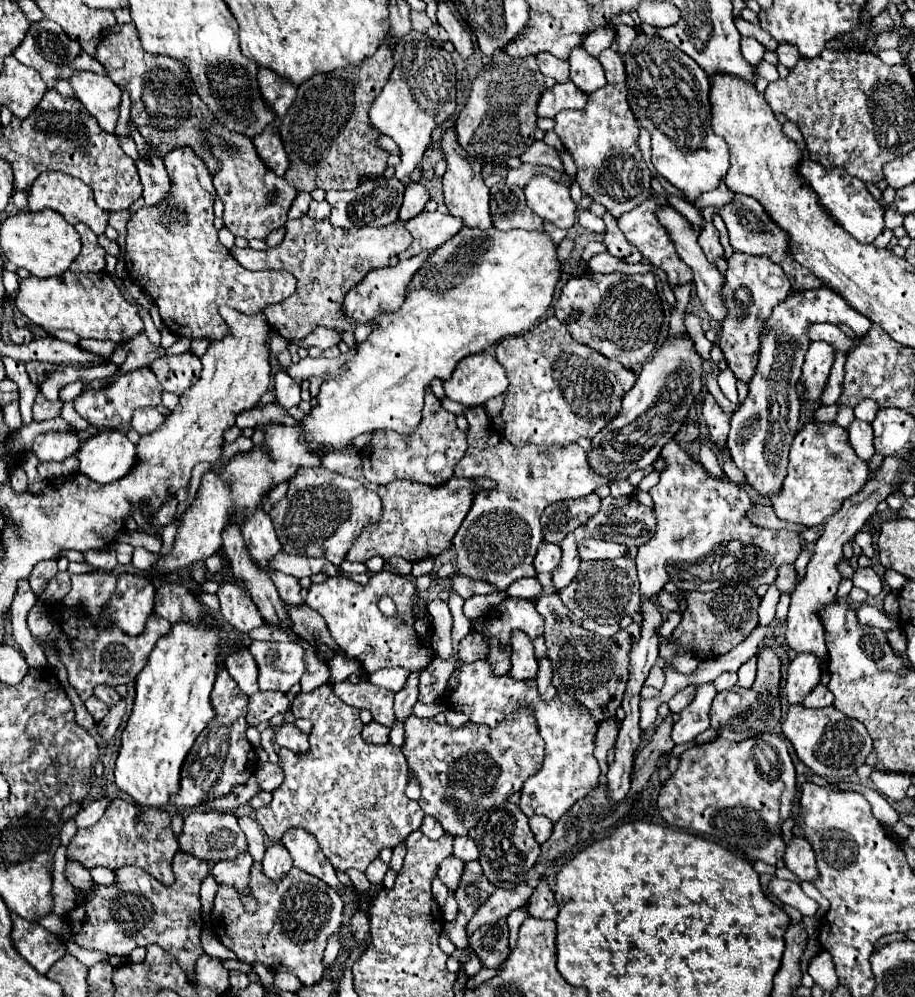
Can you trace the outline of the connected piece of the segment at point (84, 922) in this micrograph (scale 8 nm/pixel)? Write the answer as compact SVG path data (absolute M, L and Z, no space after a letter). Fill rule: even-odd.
M177 851L173 857L173 873L175 883L165 887L139 867L121 867L115 871L115 885L93 885L93 897L77 891L77 907L69 913L71 937L83 949L99 949L119 957L127 957L135 947L147 947L149 943L155 943L171 953L187 971L189 979L193 979L193 965L199 959L199 953L203 953L199 943L199 887L209 873L209 865L207 861L199 861L193 855L183 855Z

